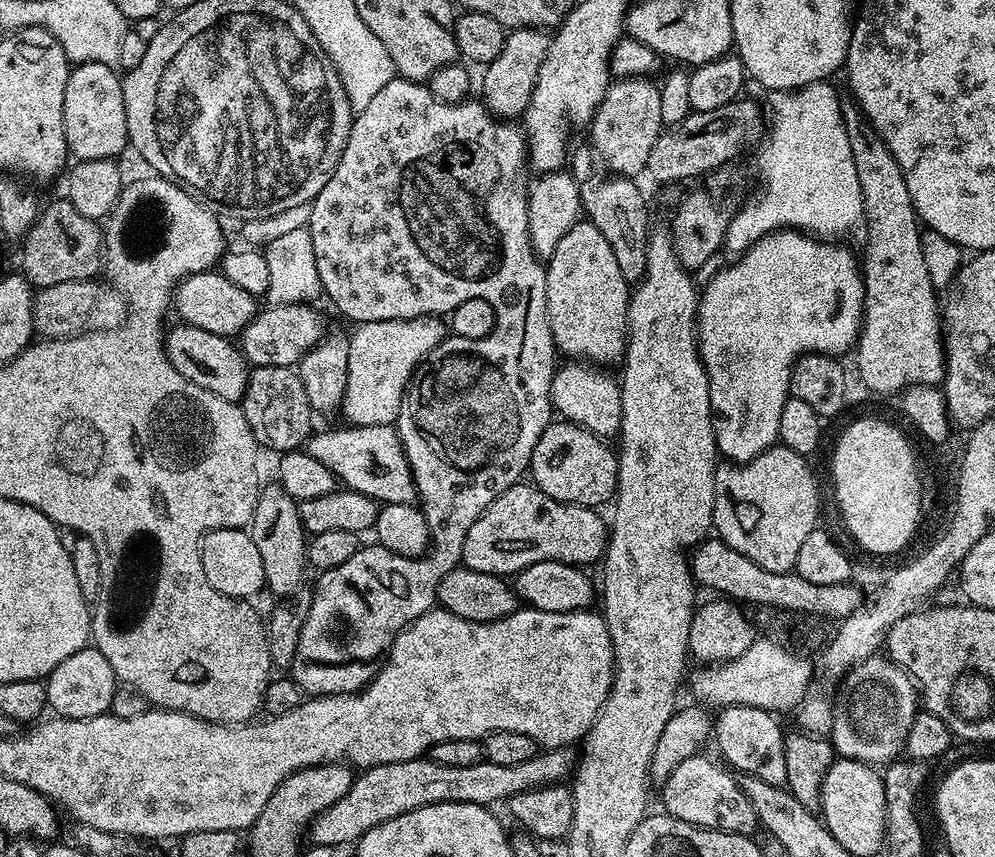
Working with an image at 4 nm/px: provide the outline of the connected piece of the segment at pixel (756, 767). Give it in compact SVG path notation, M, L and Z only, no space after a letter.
M745 704L724 706L719 712L714 720L714 744L716 740L721 754L729 760L727 763L737 773L745 776L762 778L762 782L771 784L786 785L786 754L784 753L786 732L785 729L780 729L780 724L776 721L779 719L772 712Z

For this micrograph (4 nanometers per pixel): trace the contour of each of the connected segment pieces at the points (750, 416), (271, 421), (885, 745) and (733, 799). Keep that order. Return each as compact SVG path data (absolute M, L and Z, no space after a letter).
M781 230L772 232L769 236L763 236L761 240L751 244L748 251L739 257L737 264L724 268L708 285L703 285L699 293L700 308L696 312L696 344L700 347L700 361L708 375L710 386L710 406L712 407L712 429L716 435L717 453L725 461L734 464L745 464L758 454L762 454L766 448L773 447L780 439L778 422L782 422L782 406L789 398L790 374L794 362L805 352L823 352L825 354L851 353L854 345L860 338L860 325L864 319L864 281L858 260L851 256L840 242L821 242L811 235L799 230Z
M253 367L248 374L242 407L246 422L250 422L250 430L261 449L273 448L276 454L294 452L303 449L308 437L313 435L314 409L310 406L310 398L306 398L306 386L302 386L302 378L295 367Z
M877 654L875 656L870 656L863 660L860 664L853 664L852 668L843 677L842 683L839 685L840 688L840 700L835 701L834 707L836 713L834 714L834 726L832 727L830 733L830 739L832 741L833 748L836 749L837 757L846 760L861 760L864 764L870 764L873 766L884 766L889 762L897 759L905 751L906 745L908 743L908 735L910 734L910 726L914 722L918 709L921 707L922 700L918 695L918 685L911 676L908 675L904 669L899 668L893 660L888 659L887 655Z
M704 754L686 758L686 762L678 762L674 774L670 774L670 778L662 785L663 811L699 828L752 836L758 828L754 806L750 804L750 798L746 798L746 794L740 789L739 779L727 767L724 768L719 768L714 761L707 760Z

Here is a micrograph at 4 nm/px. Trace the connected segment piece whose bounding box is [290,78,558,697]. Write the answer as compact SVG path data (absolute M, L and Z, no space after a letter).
M397 78L386 82L382 90L378 90L366 110L355 113L352 129L346 142L346 150L342 150L342 158L326 186L312 201L312 213L308 219L308 233L314 242L314 263L318 266L320 287L325 297L332 299L332 304L353 323L366 321L413 320L424 316L446 316L462 306L467 299L486 298L496 311L496 325L486 338L467 340L449 335L428 355L412 376L408 389L404 392L404 401L395 422L395 429L400 433L400 441L416 483L419 503L424 510L424 517L430 521L430 547L423 556L403 556L386 550L381 544L372 542L370 546L361 547L359 552L350 558L350 562L342 562L342 566L334 566L334 570L319 573L316 588L311 589L312 600L308 603L306 622L302 626L302 634L298 638L298 650L292 659L290 678L300 687L301 693L313 696L333 696L358 692L367 688L372 677L376 675L377 661L391 648L394 638L407 624L411 624L422 614L431 612L436 604L436 587L441 576L450 570L461 567L462 546L466 542L466 534L470 534L470 526L478 522L478 518L489 506L501 496L507 488L512 487L521 479L520 476L529 471L532 463L532 451L538 446L538 438L542 438L542 430L553 423L552 407L552 374L558 367L558 353L552 343L548 303L546 302L547 267L541 257L532 249L532 239L528 229L528 196L530 180L524 174L526 169L526 137L519 127L512 122L501 122L484 107L479 99L469 98L458 104L443 104L429 90L427 83Z

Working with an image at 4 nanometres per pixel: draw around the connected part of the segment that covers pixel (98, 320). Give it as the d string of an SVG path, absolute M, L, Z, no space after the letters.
M99 279L58 282L58 286L39 289L32 301L33 329L45 340L66 340L70 336L80 336L83 332L115 330L126 319L126 305L123 296L107 283L99 284Z

